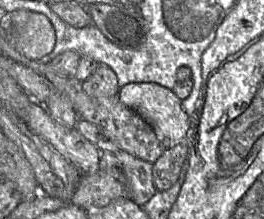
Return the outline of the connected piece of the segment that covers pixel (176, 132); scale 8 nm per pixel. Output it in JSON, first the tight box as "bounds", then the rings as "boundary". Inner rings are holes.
{"bounds":[118,83,190,148],"boundary":[[[130,83],[120,88],[118,98],[150,124],[157,138],[166,148],[186,141],[190,127],[189,116],[182,107],[182,100],[172,90],[155,83]]]}

